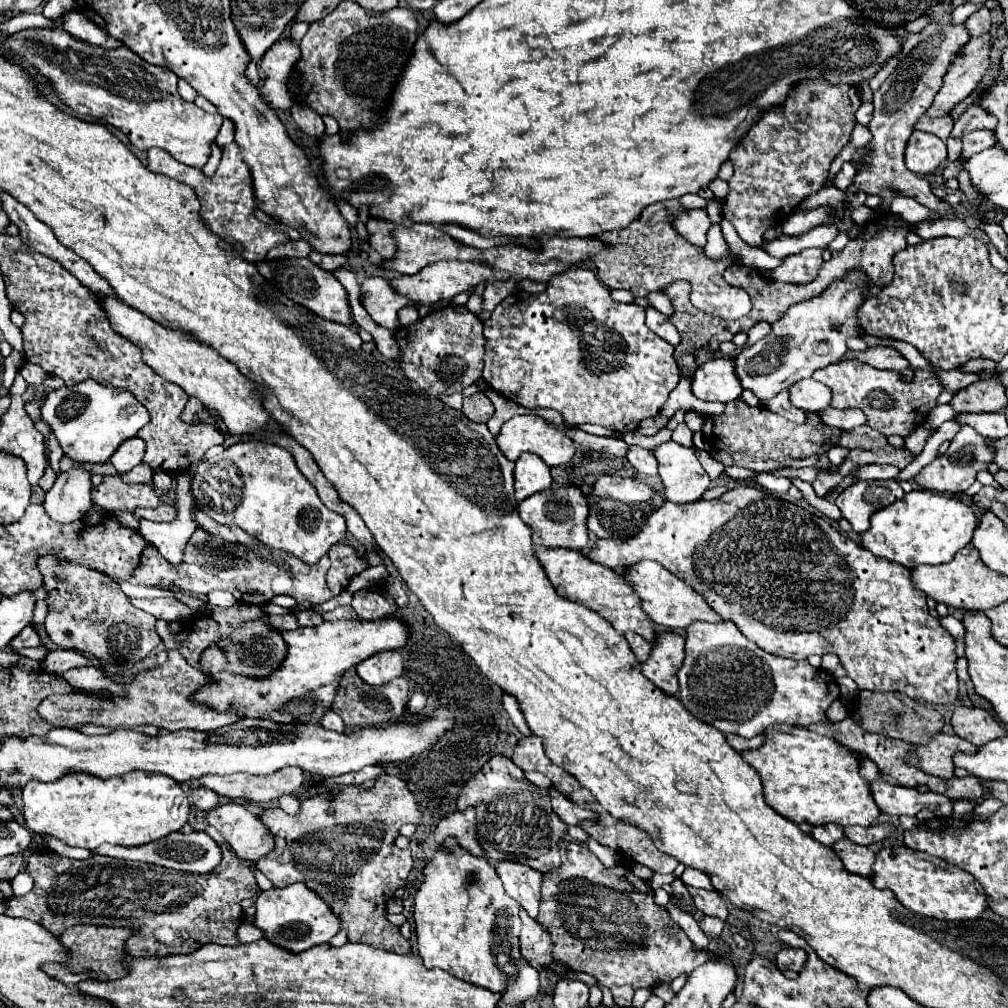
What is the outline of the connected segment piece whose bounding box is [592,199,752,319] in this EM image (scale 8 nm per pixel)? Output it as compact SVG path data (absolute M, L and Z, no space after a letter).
M676 199L646 207L642 215L634 223L630 223L630 227L598 235L604 243L610 243L608 251L600 251L592 257L598 267L598 279L608 289L626 289L634 297L646 297L646 293L662 291L668 283L676 279L686 279L692 283L690 301L700 311L718 315L722 319L744 317L752 307L750 297L742 289L730 287L722 279L722 273L730 265L730 261L716 263L706 259L704 253L692 253L692 243L686 243L682 237L676 237L676 231L670 229L670 215L676 215Z

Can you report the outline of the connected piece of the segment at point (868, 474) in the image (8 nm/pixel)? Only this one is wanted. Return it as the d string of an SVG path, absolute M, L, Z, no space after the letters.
M866 465L858 469L858 479L894 479L898 469L894 465Z

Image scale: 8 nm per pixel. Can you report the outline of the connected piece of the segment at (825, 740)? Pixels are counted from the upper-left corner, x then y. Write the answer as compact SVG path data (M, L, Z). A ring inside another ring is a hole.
M770 725L764 731L764 737L766 741L762 747L740 751L740 755L760 773L764 799L774 811L798 825L810 821L812 825L838 823L842 827L866 827L878 819L880 809L858 773L858 755L850 753L844 745L838 745L832 737L794 725Z

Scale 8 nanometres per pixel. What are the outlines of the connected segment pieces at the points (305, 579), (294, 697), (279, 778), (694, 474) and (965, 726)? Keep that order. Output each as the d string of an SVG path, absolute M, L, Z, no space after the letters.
M198 527L186 545L186 557L182 565L168 565L168 561L158 553L158 549L148 547L142 553L142 565L134 571L134 579L142 585L178 587L182 591L200 595L206 595L210 591L228 591L240 603L250 605L266 605L274 595L290 595L298 601L298 605L320 605L334 597L326 583L328 567L328 557L322 557L316 565L306 565L298 557L274 549L270 559L262 559L250 547L242 543L228 543Z
M390 615L378 621L324 621L318 627L300 627L296 631L278 633L288 647L286 659L280 663L278 671L274 671L274 675L268 675L266 679L234 675L226 667L226 653L222 651L222 647L218 647L218 643L202 651L200 663L202 667L212 669L212 683L208 683L208 687L200 687L192 695L192 701L214 707L214 711L230 711L230 707L238 707L244 717L270 719L270 715L278 715L280 723L288 723L294 717L322 721L322 715L326 711L332 711L338 683L350 667L358 665L378 651L400 649L408 639L408 627L398 619L398 615Z
M284 767L282 771L270 775L250 775L250 773L232 773L226 777L204 775L200 785L214 789L218 795L232 801L254 801L264 803L278 799L284 793L300 793L304 773L298 767Z
M676 441L658 445L654 457L660 463L660 479L664 483L664 497L672 503L698 501L710 485L708 473L702 469L694 449L682 447Z
M958 705L954 709L950 725L958 737L974 745L982 745L982 743L988 743L992 739L1006 735L1006 729L998 723L998 719L980 707Z

